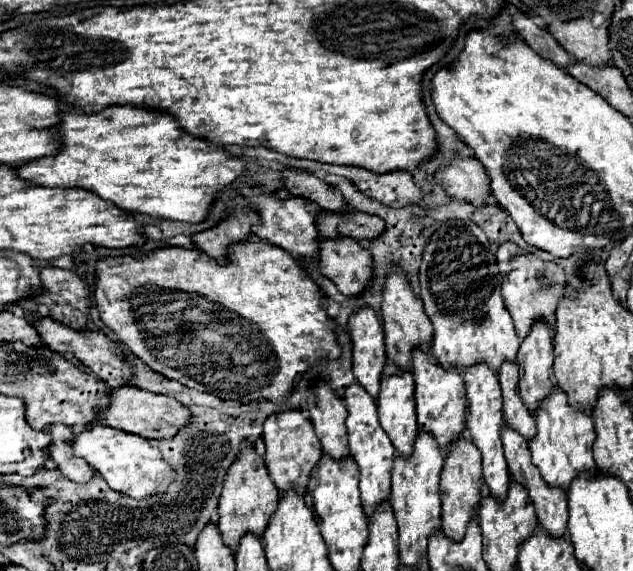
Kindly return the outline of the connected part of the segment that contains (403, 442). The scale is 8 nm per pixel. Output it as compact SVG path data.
M398 371L394 375L382 375L380 393L378 393L378 417L382 429L388 433L392 445L400 455L408 455L412 451L412 439L416 439L416 409L414 409L414 379L410 371Z

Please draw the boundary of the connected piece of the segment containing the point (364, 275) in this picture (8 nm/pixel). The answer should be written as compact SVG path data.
M352 237L320 239L318 271L336 283L338 291L344 295L360 295L372 277L372 255Z

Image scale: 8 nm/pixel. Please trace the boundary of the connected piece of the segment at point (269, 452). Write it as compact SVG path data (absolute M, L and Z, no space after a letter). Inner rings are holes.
M296 409L296 411L284 411L284 413L270 415L264 421L262 439L266 443L264 461L272 475L272 481L276 481L276 487L280 491L284 491L284 489L296 485L300 495L304 495L306 485L308 485L308 475L310 475L312 467L316 465L316 459L320 459L320 449L322 449L316 433L314 433L314 425L304 415L304 411Z

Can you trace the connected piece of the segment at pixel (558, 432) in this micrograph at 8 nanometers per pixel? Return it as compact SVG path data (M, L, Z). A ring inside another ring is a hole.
M554 385L550 395L542 399L538 409L534 411L536 419L536 435L530 439L532 463L540 469L546 483L568 489L570 479L574 479L580 471L594 471L596 463L592 459L592 443L594 443L594 423L592 417L568 403L568 395Z

